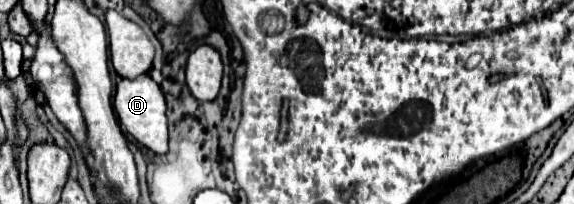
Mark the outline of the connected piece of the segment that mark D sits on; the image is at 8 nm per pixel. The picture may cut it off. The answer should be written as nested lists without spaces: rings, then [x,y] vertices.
[[[141,75],[137,79],[121,79],[117,83],[113,109],[119,117],[119,123],[125,127],[127,133],[131,133],[141,145],[151,149],[157,155],[167,153],[167,105],[161,87],[147,75]]]

